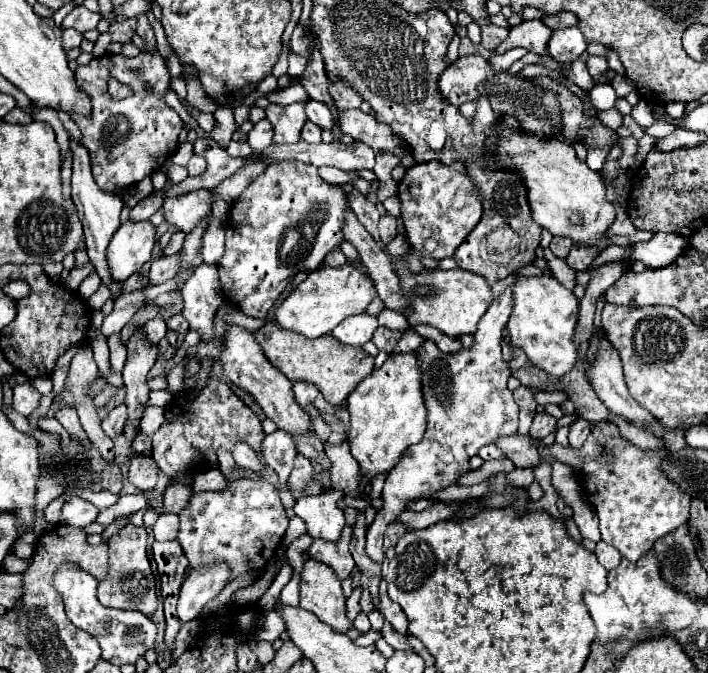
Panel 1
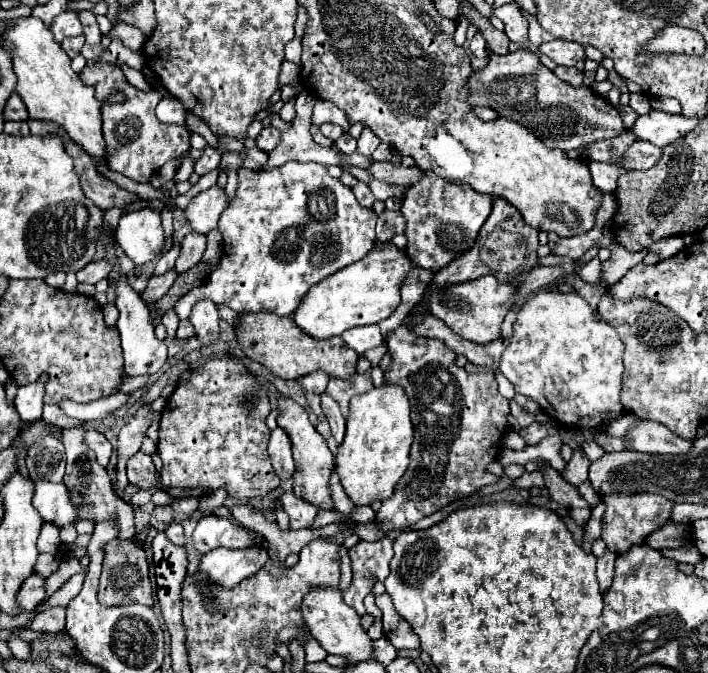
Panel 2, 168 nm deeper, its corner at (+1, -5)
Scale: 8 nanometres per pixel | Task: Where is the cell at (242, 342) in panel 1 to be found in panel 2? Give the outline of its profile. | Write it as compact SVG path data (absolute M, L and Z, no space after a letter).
M279 393L279 417L277 417L277 425L289 435L291 445L293 445L293 459L295 459L295 475L293 475L293 493L313 505L317 505L319 509L333 509L331 503L331 495L329 495L329 475L333 469L333 453L327 447L327 441L319 435L319 431L311 425L309 415L305 411L305 407L297 405L291 397Z

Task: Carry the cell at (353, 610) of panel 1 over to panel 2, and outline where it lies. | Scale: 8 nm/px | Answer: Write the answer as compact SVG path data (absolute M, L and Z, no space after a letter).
M383 537L375 543L359 541L351 551L351 567L353 567L353 583L347 591L343 591L343 599L351 605L359 615L365 615L363 599L371 593L373 581L383 581L389 575L389 561L393 557L393 541Z

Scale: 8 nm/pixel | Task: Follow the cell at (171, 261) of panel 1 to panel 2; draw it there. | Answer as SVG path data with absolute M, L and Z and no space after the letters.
M187 233L183 243L181 243L181 255L175 263L175 271L177 273L185 273L189 271L193 265L197 265L203 257L203 251L205 251L205 235L199 235L199 233Z

